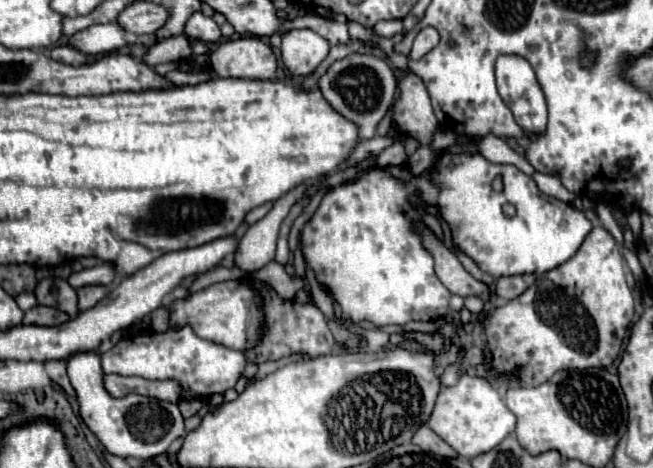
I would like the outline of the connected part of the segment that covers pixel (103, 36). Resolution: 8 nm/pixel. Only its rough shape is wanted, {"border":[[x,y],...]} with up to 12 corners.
{"border":[[118,23],[92,25],[68,43],[86,55],[110,53],[122,45]]}

